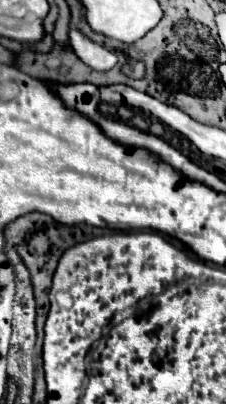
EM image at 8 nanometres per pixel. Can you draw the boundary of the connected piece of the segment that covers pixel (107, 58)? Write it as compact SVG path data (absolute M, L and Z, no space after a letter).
M77 30L69 31L69 40L75 54L94 71L105 72L107 70L105 62L111 62L111 68L119 62L113 50L103 48L101 44L93 42Z

